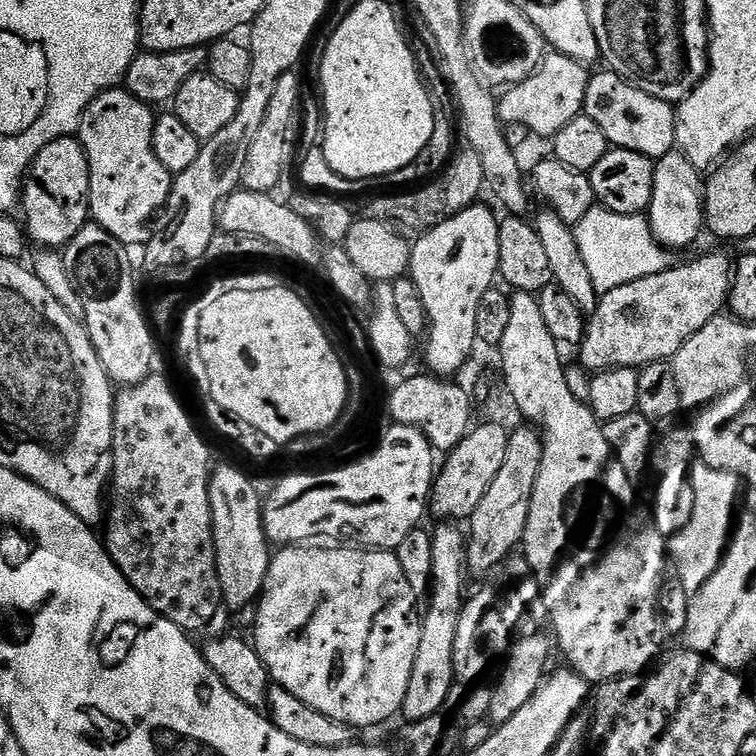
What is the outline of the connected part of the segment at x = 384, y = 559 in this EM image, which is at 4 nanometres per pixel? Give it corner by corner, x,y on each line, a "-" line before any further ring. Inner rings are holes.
284,546
284,547
281,547
281,548
280,548
280,549
279,549
279,551
277,551
277,552
276,552
276,553
275,553
275,555
273,555
273,558
272,558
272,561
271,561
271,562
270,562
270,566
269,566
269,567
268,567
268,573
267,573
267,574
266,574
266,582
265,582
265,583
264,583
264,588
263,588
263,590
261,590
261,592
260,592
260,598
259,598
259,601
258,601
258,603
257,603
257,604
256,604
256,605
255,605
255,608
254,608
254,613
255,613
255,612
256,612
256,637
254,637
254,643
255,643
255,646
256,646
256,653
257,653
257,654
259,654
259,655
260,655
260,657
261,657
261,658
262,658
262,662
263,662
263,663
264,663
264,665
265,665
265,666
266,666
266,670
267,670
267,671
268,671
268,675
269,675
269,677
270,677
270,680
271,680
271,683
272,683
272,684
281,684
281,686
282,686
282,687
284,687
284,688
285,688
285,689
286,689
286,690
290,690
290,694
294,694
294,698
299,698
299,699
300,699
300,701
302,701
302,702
306,702
306,706
314,706
314,710
318,710
318,714
326,714
326,718
330,718
330,719
331,719
331,720
333,720
333,721
334,721
334,722
346,722
346,723
347,723
347,724
348,724
348,725
350,725
350,727
351,727
351,728
352,728
352,729
353,729
353,730
360,730
360,728
372,728
372,727
374,727
374,726
375,726
375,724
384,724
384,723
386,723
386,722
387,722
387,720
388,720
388,719
390,719
390,718
391,718
391,716
392,716
392,715
394,715
394,714
395,714
395,712
396,712
396,715
397,715
397,713
399,713
399,712
400,712
400,711
401,711
401,709
403,709
403,706
404,706
404,699
405,699
405,698
406,698
406,690
407,690
407,689
408,689
408,687
409,687
409,686
410,686
410,670
414,670
414,654
418,654
418,642
419,642
419,641
420,641
420,622
421,622
421,617
420,617
420,616
419,616
419,615
418,615
418,608
417,608
417,612
416,612
416,604
418,604
418,597
417,597
417,596
416,596
416,595
415,595
415,594
414,594
414,590
413,590
413,589
412,589
412,587
411,587
411,586
410,586
410,582
406,582
406,574
402,574
402,566
398,566
398,558
397,558
397,557
396,557
396,554
395,554
395,551
392,551
392,550
365,550
365,549
364,549
364,548
363,548
363,547
360,547
360,546
340,546
340,547
344,547
344,548
316,548
316,547
320,547
320,546

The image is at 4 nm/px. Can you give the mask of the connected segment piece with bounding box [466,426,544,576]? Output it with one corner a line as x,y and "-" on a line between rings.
532,426
512,428
506,442
506,458
498,470
490,490
471,514
466,527
466,568
469,573
484,576
503,565
508,557
521,547
526,530
526,518
530,514
530,498
534,494
534,482
538,482
538,470
542,466
544,439

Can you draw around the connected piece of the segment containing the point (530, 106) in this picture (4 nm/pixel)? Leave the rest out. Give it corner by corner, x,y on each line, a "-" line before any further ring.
549,51
542,62
520,84
511,85
499,97
498,107
500,119
505,125
521,124
528,128
529,133
545,138
551,138
566,126
566,122
574,122
574,118
584,111
584,99
586,98
586,86
590,72
587,67
574,58
566,58
566,54

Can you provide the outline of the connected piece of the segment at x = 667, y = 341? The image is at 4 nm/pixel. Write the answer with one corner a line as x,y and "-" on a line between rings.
708,252
685,264
684,261
677,262
670,270
662,270
662,274
650,274
650,278
638,278
634,282
626,282
626,286
618,286
618,290
603,293
596,309
587,317
584,341
578,346
579,365
595,374
608,368
639,370
659,360
671,361
688,339
706,326
706,322
725,311
733,275
733,257
728,257
724,252

